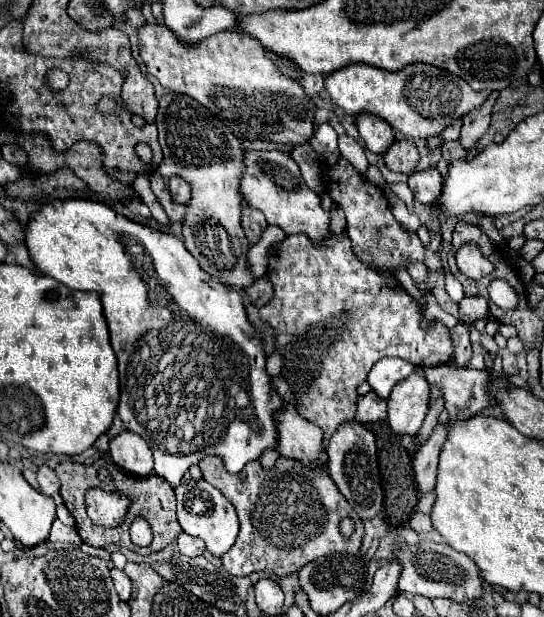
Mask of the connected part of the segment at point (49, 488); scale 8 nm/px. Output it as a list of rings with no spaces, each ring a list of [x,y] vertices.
[[[39,467],[39,471],[37,471],[37,481],[39,481],[39,485],[41,485],[41,491],[45,493],[45,495],[55,495],[55,493],[59,493],[59,479],[57,479],[57,475],[55,475],[55,471],[53,469],[49,469],[49,467]]]

